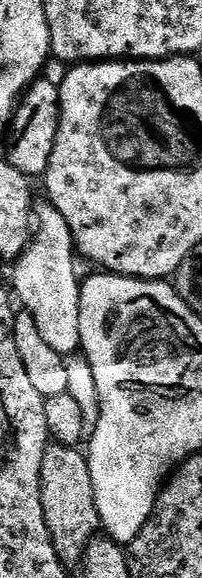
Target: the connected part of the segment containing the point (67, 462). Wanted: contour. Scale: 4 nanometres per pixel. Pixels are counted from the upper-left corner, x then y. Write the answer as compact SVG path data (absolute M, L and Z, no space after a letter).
M57 443L47 448L42 464L42 502L58 554L63 559L85 558L87 547L99 536L103 524L98 513L90 459L81 448Z

